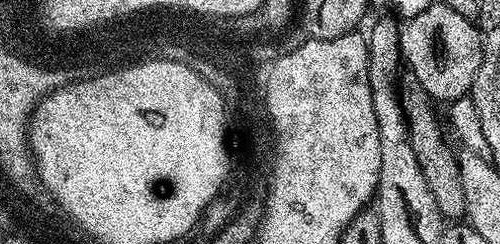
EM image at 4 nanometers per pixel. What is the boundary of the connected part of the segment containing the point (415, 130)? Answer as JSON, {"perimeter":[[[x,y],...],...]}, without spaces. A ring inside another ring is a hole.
{"perimeter":[[[404,70],[397,79],[399,104],[407,119],[407,140],[413,149],[413,157],[417,157],[417,165],[421,165],[421,173],[425,173],[425,185],[429,185],[429,193],[433,193],[433,201],[437,201],[437,209],[444,220],[455,221],[464,214],[465,193],[461,189],[461,173],[456,152],[451,152],[447,139],[443,136],[443,127],[435,116],[436,104],[425,93],[421,81],[413,77],[413,73]]]}

